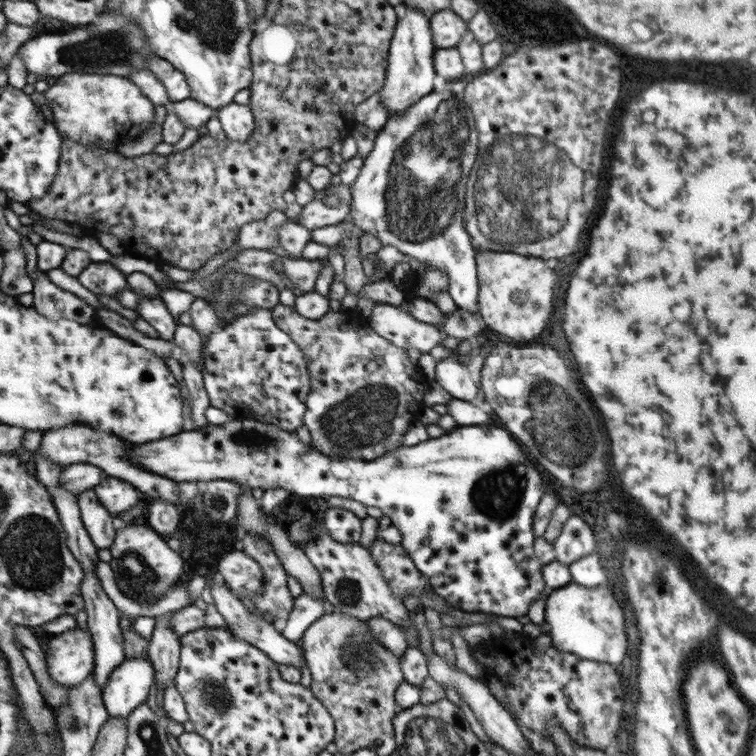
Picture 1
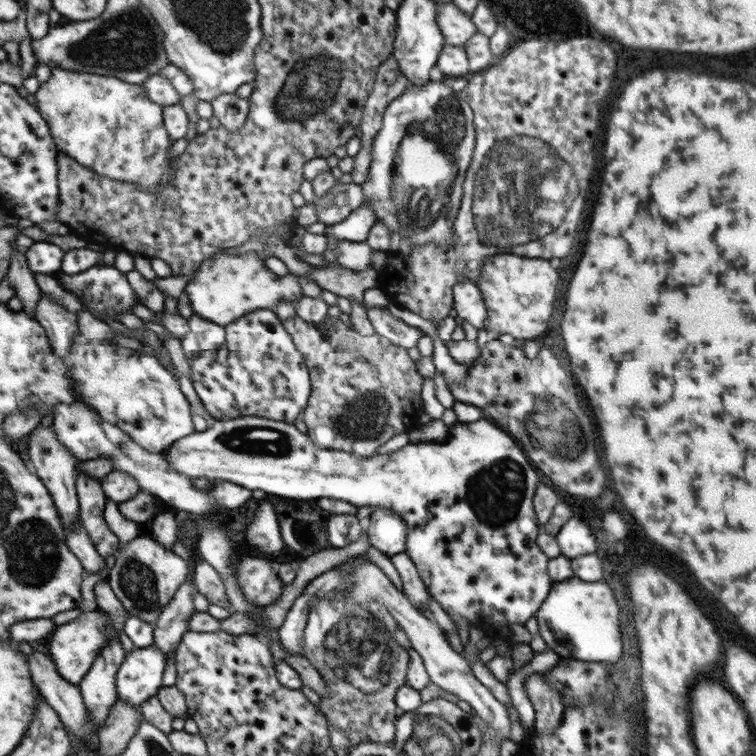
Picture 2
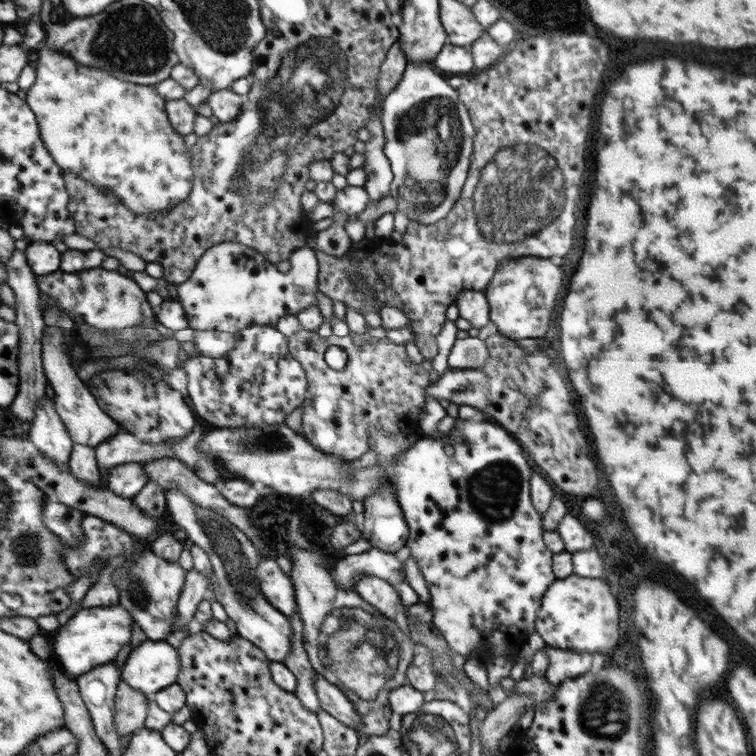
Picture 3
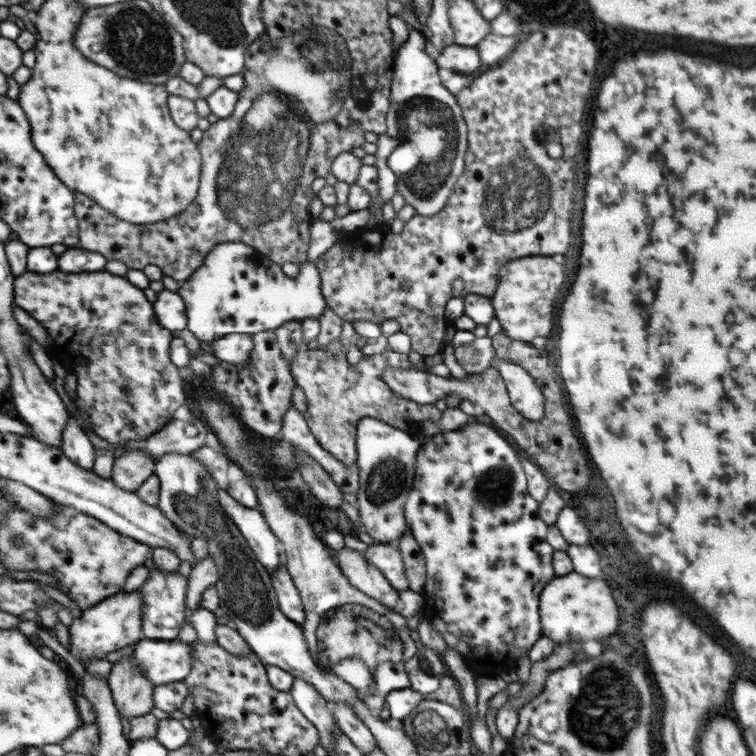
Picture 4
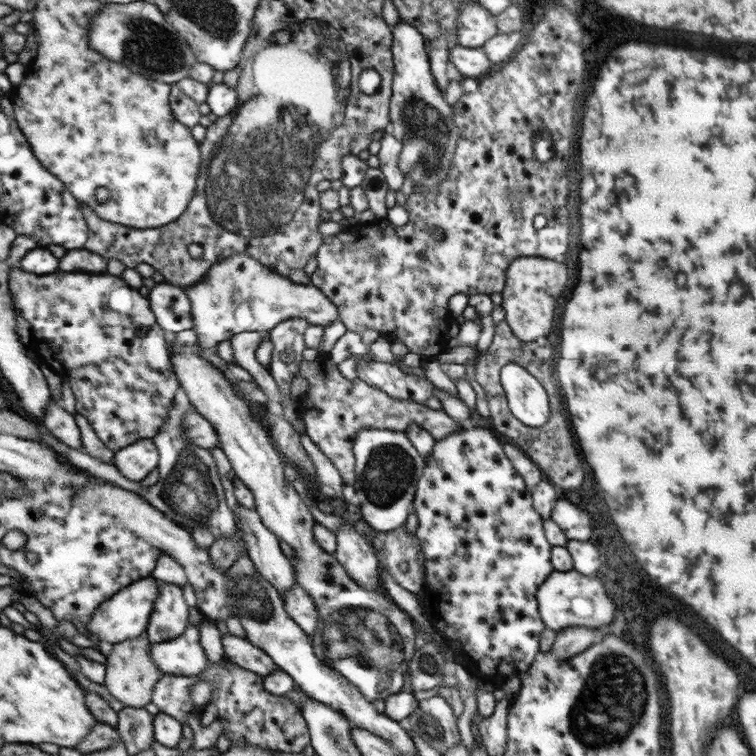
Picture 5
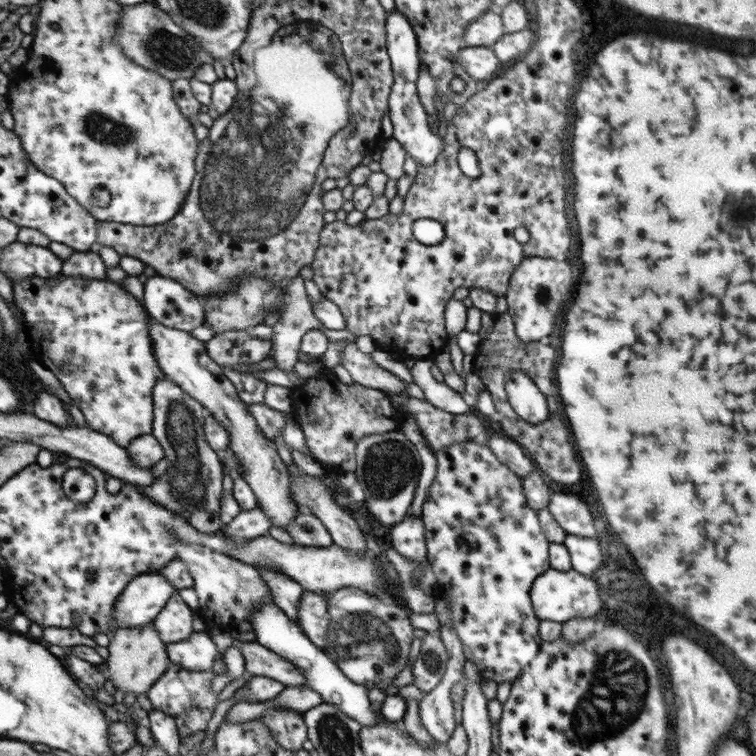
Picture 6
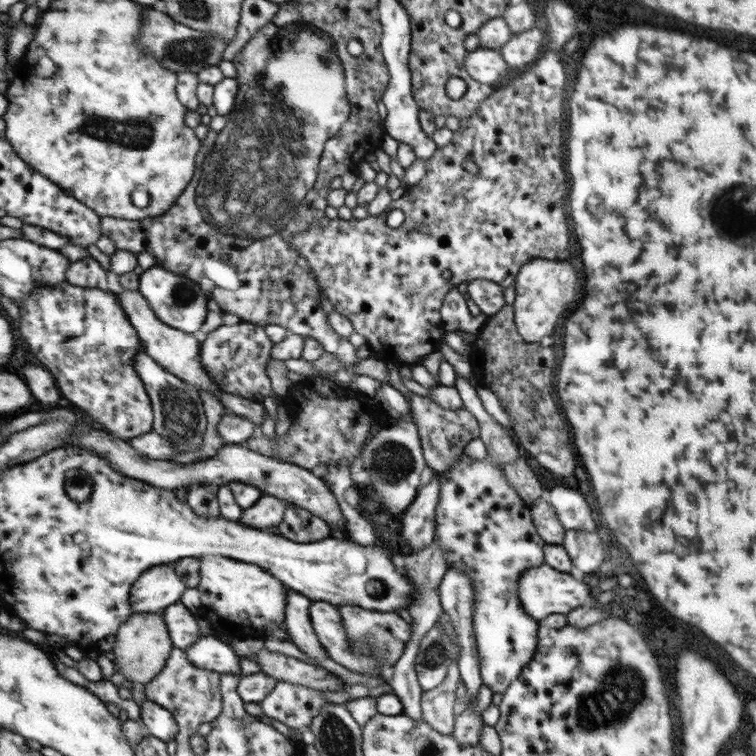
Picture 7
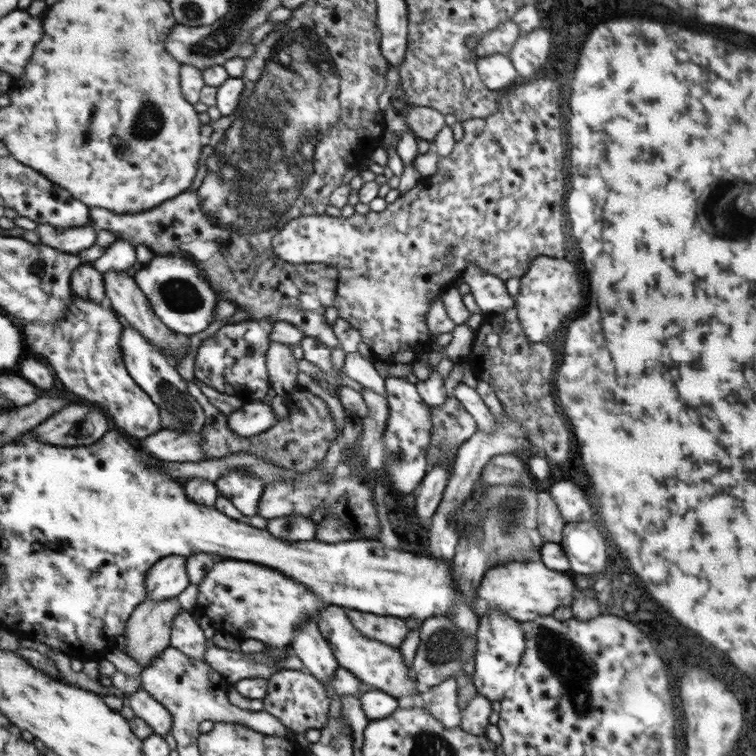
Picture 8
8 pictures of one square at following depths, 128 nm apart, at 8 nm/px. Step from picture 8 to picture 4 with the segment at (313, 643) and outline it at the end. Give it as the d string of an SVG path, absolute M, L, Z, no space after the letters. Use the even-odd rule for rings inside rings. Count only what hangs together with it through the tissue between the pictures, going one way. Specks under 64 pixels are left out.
M219 490L220 504L224 505L227 509L228 515L235 520L236 524L239 524L240 532L244 533L244 536L248 539L248 544L255 549L256 556L259 557L259 561L264 564L264 567L270 575L276 573L280 566L285 565L280 562L280 552L283 551L283 544L276 538L276 535L272 532L271 528L268 526L266 519L264 518L261 511L256 508L246 508L242 506L237 500L234 500L226 490Z

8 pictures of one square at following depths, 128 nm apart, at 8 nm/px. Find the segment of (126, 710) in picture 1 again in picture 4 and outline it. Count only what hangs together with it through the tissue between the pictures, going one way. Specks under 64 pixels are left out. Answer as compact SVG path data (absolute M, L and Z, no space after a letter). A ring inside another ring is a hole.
M142 638L135 650L140 667L156 686L185 680L194 663L192 643L175 640Z

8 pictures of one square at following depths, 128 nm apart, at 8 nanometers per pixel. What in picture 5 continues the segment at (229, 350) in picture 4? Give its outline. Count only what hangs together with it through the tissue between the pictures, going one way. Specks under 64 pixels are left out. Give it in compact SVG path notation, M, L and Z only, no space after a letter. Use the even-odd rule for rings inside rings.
M242 332L234 334L230 339L230 344L234 353L236 365L246 369L253 377L259 388L260 393L268 402L280 402L282 404L282 393L278 388L278 383L270 375L266 367L256 361L255 352L264 338L268 337L268 332Z

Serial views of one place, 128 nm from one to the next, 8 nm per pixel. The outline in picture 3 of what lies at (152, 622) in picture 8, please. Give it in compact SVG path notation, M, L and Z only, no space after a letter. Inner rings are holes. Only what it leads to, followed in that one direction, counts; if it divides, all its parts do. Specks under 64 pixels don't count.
M124 678L118 690L116 706L118 734L120 737L124 735L132 737L146 728L153 697L132 687Z

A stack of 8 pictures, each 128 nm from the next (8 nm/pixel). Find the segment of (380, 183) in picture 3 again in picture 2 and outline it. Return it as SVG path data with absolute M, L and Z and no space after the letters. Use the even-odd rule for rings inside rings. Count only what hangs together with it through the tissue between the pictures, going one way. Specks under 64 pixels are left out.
M392 54L391 58L379 67L374 90L363 108L363 122L360 123L360 130L363 132L361 147L354 157L353 169L350 172L352 182L360 185L368 180L368 168L372 162L372 144L382 128L386 107L399 97L407 86L408 77L400 71L400 65Z

